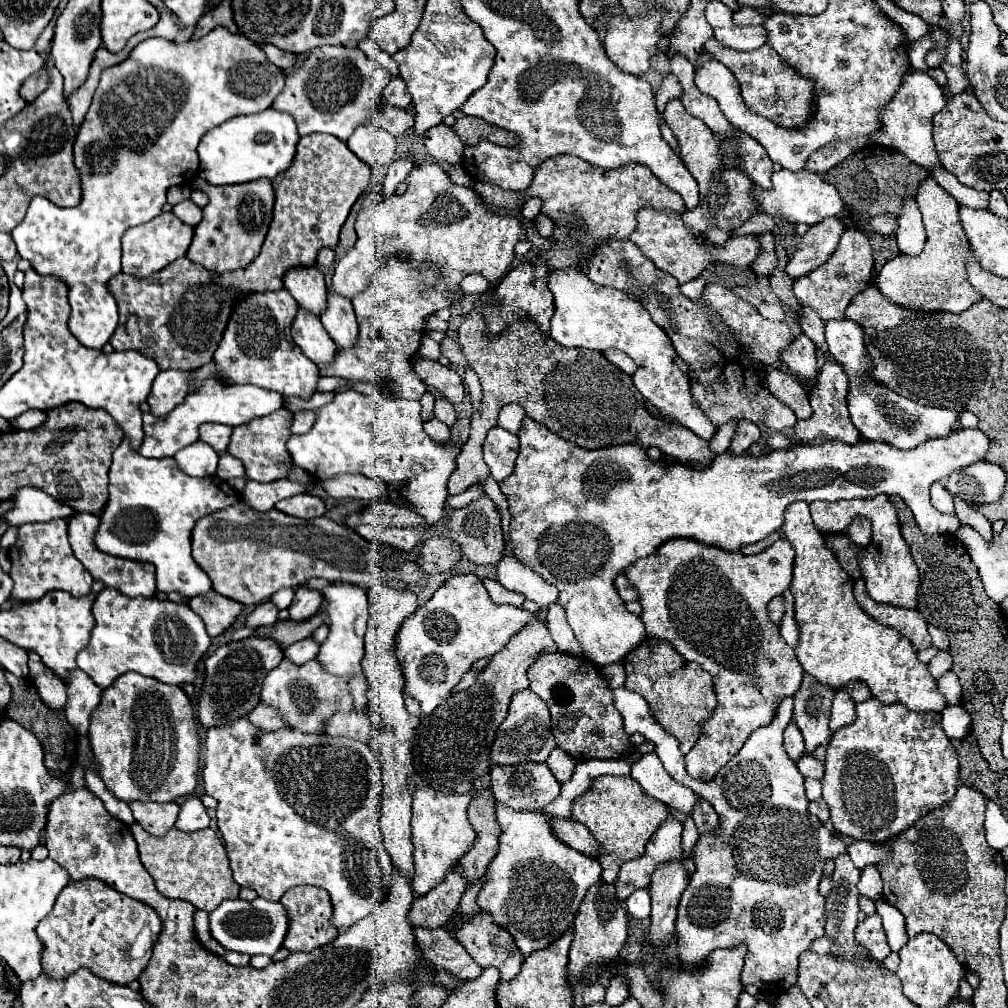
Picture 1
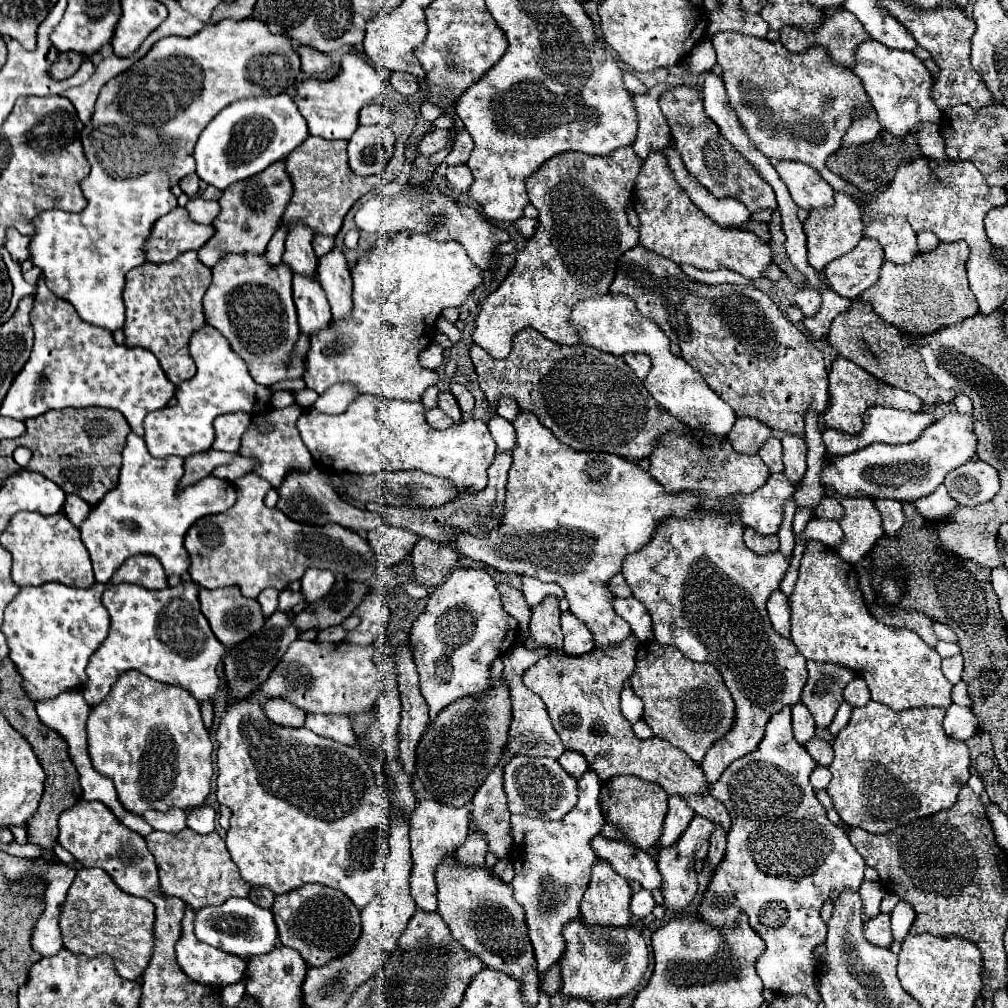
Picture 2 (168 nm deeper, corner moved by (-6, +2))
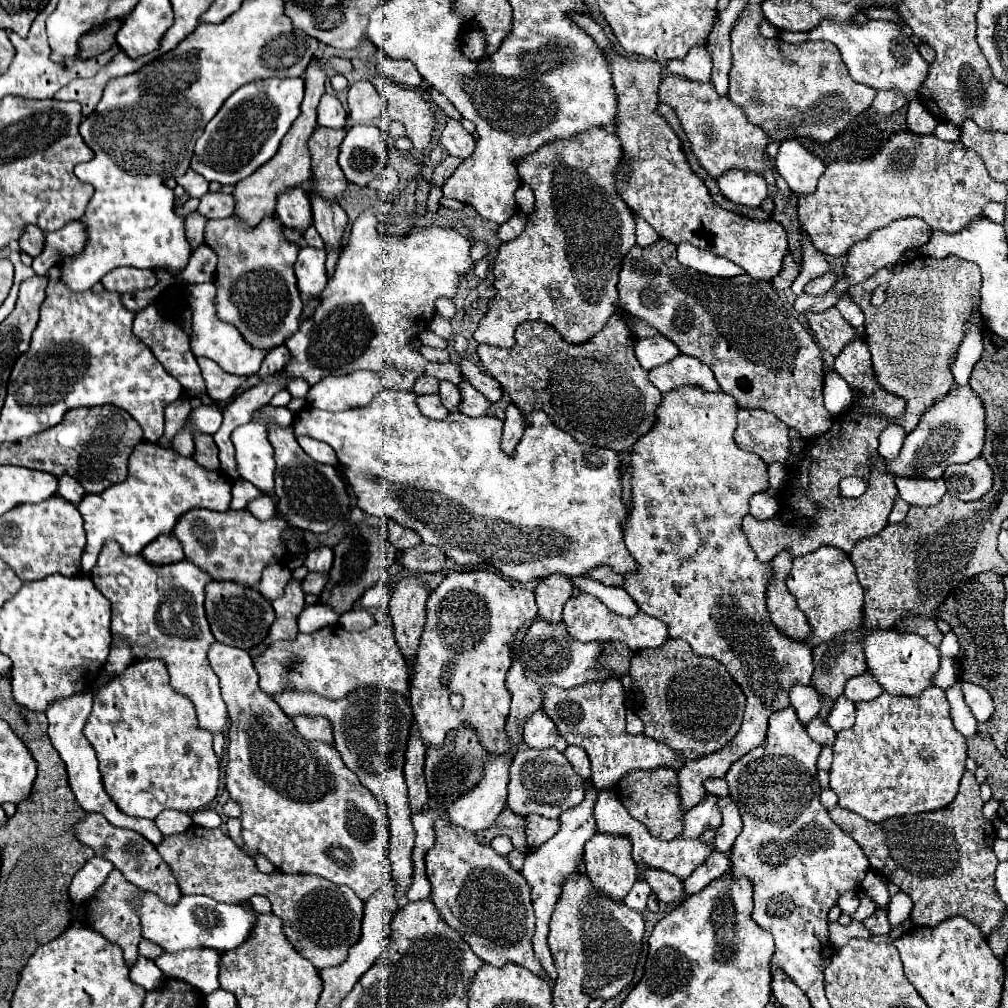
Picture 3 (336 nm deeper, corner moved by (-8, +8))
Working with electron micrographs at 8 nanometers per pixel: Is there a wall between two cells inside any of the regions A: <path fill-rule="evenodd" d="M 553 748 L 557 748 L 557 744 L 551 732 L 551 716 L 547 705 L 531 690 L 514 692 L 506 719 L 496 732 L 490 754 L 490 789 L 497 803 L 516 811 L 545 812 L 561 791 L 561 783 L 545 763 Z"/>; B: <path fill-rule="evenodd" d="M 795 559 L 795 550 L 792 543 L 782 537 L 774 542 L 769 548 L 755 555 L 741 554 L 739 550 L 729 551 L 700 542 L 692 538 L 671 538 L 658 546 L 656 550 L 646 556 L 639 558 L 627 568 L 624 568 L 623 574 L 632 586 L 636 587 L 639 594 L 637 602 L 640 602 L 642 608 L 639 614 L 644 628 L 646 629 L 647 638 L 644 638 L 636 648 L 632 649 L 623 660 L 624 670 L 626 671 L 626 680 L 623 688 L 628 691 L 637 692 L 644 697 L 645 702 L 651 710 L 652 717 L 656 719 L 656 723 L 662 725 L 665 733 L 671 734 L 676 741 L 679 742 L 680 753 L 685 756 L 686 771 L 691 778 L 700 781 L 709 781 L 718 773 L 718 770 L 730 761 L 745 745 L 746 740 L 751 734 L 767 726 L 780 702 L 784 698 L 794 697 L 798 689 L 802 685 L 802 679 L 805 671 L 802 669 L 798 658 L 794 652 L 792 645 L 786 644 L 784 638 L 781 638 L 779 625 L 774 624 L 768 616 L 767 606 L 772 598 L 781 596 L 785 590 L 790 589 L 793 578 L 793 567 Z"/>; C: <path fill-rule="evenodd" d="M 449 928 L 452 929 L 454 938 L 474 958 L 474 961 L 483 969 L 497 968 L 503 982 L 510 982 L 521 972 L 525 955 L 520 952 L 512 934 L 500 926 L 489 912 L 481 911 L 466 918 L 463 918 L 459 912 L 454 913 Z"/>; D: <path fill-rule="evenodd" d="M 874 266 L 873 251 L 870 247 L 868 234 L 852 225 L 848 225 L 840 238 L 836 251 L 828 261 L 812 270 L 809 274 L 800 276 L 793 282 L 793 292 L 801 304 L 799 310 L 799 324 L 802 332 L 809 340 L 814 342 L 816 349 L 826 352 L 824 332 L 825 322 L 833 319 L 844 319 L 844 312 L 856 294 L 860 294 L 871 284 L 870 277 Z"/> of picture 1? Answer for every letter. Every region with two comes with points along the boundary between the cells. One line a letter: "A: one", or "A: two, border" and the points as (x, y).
A: two, border (544, 763), (539, 761), (523, 761), (514, 764), (491, 765)
B: two, border (648, 637), (666, 640), (685, 659), (696, 662), (712, 679), (717, 703), (685, 757)
C: one
D: two, border (801, 307), (804, 305), (811, 307), (824, 322)

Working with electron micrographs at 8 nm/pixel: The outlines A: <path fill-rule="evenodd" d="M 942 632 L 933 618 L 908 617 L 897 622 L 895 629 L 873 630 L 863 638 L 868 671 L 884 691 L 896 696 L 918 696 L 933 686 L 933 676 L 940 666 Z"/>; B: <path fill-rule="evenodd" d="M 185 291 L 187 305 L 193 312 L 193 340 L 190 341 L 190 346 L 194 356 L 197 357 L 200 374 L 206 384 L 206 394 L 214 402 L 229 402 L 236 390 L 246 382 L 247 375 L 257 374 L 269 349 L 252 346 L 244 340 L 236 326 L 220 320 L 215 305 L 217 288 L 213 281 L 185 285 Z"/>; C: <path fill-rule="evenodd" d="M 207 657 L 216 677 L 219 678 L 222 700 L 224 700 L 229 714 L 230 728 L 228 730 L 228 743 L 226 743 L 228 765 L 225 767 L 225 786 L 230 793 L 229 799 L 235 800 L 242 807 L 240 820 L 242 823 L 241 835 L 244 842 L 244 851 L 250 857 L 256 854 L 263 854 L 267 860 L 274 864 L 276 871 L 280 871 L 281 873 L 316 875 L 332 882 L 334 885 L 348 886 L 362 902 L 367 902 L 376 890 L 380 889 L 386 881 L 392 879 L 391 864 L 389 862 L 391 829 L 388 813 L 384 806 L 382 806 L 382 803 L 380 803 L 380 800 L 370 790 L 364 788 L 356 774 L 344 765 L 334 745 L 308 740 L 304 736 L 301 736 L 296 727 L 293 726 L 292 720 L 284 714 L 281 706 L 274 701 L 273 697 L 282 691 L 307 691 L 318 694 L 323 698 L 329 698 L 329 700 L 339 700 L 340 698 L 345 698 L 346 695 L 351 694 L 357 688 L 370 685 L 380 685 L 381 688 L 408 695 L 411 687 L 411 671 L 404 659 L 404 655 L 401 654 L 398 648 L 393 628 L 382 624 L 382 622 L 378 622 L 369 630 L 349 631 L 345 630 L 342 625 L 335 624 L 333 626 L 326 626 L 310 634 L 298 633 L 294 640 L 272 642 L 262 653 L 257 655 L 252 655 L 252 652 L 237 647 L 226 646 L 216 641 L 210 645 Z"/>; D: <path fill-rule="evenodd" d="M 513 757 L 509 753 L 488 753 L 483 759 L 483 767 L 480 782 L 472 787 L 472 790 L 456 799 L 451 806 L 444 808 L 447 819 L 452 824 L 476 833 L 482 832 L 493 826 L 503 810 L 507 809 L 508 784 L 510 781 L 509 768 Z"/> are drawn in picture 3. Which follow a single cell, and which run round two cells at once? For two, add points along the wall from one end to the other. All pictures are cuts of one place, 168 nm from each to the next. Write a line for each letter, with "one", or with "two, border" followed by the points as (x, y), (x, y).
A: two, border (895, 629), (917, 633), (938, 647)
B: two, border (197, 357), (205, 355), (228, 373), (246, 375)
C: two, border (252, 655), (252, 664), (258, 677), (258, 685), (272, 697)
D: one

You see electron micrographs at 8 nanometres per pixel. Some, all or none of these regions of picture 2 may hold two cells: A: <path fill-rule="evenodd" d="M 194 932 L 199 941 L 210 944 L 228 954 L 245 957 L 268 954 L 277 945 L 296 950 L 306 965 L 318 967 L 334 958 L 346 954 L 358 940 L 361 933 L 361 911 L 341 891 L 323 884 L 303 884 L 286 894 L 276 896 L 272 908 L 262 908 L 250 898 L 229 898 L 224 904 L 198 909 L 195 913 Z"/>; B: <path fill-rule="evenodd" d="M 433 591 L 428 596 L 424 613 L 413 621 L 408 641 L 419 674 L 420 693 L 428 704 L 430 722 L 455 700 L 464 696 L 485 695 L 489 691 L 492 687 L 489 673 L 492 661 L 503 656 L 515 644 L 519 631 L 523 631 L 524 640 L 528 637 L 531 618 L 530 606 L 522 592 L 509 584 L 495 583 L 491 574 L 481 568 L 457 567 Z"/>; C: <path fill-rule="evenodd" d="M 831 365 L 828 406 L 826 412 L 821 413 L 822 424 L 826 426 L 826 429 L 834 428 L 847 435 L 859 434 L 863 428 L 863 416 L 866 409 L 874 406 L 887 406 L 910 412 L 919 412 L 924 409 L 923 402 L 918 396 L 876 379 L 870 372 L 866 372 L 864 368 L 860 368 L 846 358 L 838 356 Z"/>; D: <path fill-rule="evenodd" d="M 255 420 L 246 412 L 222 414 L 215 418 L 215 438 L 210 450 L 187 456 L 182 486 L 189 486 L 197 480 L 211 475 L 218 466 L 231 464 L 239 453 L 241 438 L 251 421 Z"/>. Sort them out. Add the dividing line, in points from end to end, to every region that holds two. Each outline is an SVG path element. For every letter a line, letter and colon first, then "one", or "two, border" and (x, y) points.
A: two, border (271, 908), (275, 926), (280, 943)
B: two, border (495, 583), (501, 605), (517, 621), (519, 630)
C: one
D: two, border (211, 447), (217, 450), (237, 453)

